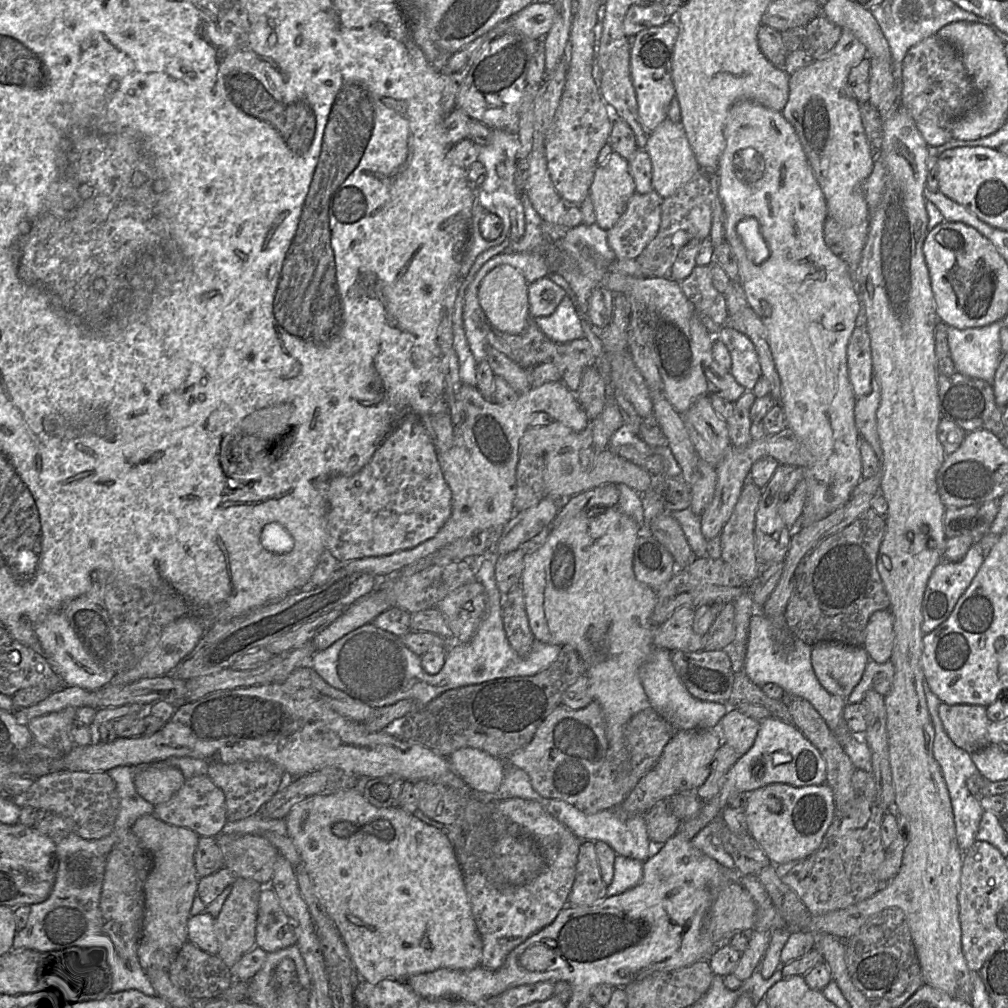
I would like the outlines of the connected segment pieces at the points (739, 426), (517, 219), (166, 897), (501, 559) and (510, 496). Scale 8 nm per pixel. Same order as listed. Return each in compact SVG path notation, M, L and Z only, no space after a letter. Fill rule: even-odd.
M746 391L739 400L734 402L733 413L726 421L731 445L735 447L745 446L751 440L750 410L754 401L754 392Z
M494 129L488 142L479 147L478 160L483 163L486 170L485 181L476 191L477 202L472 209L472 229L471 243L464 256L461 277L465 277L471 269L475 259L484 251L500 245L508 236L511 243L517 242L525 231L525 215L523 206L515 185L515 175L518 170L519 159L517 150L519 149L519 135L503 130ZM487 212L497 215L503 224L500 236L495 240L486 240L480 232L480 221Z
M155 814L140 817L131 830L153 858L152 868L143 887L144 915L137 948L139 963L148 975L150 970L168 970L183 945L188 942L188 920L191 917L191 907L197 895L200 880L195 869L195 852L200 836L190 829L167 824Z
M521 547L514 552L498 556L495 578L498 589L503 595L507 595L515 586L521 584L525 556Z
M562 382L533 385L509 403L497 404L483 397L477 386L461 384L460 400L463 402L464 421L454 429L451 446L437 452L440 468L452 493L452 511L438 533L413 548L383 556L370 556L341 563L347 571L368 572L385 578L421 558L435 553L454 541L477 535L494 526L508 524L513 515L516 496L516 471L520 459L519 444L530 427L534 413L546 412L554 421L561 422L575 431L590 429L588 419L576 393Z

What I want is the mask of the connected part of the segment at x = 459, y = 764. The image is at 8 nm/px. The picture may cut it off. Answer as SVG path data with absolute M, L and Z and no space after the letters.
M461 748L448 761L451 769L473 790L496 795L505 776L505 761L476 748Z

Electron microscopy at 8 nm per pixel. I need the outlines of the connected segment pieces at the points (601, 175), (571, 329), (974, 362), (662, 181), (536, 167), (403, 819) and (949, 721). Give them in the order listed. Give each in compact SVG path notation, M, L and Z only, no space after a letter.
M612 152L605 162L597 166L590 187L599 227L605 231L611 229L634 193L635 182L628 161L617 152Z
M566 295L550 316L534 319L540 330L556 343L585 337L582 320L573 300Z
M1002 321L980 328L948 328L948 345L956 370L992 385L1003 356L1000 342Z
M666 118L654 131L649 133L645 149L652 163L653 190L663 199L674 195L700 169L681 122L675 123Z
M543 148L532 149L525 159L527 180L525 192L540 218L552 224L562 225L566 203L556 191L550 177Z
M360 789L308 797L293 808L285 820L287 835L298 850L320 903L335 924L360 980L370 984L377 984L383 980L405 982L412 976L442 968L471 970L480 966L483 948L482 940L472 916L454 847L443 831L424 823L413 813L408 813L400 807L378 808L372 805L366 800Z
M979 705L939 706L939 717L951 741L970 754L989 746L987 707Z

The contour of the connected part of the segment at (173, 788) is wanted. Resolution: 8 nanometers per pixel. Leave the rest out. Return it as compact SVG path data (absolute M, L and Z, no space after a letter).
M164 763L143 767L134 780L137 792L154 806L167 802L184 782L179 769Z

